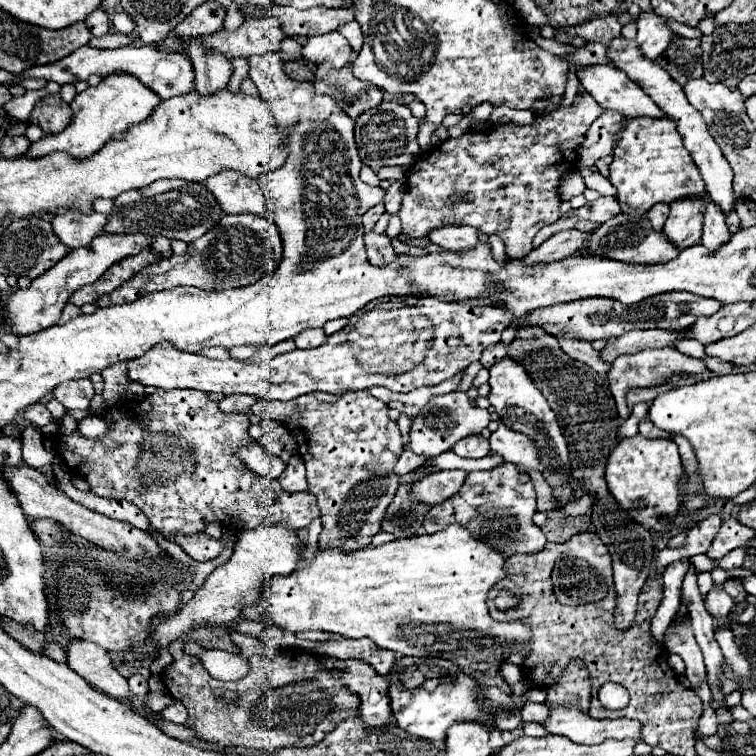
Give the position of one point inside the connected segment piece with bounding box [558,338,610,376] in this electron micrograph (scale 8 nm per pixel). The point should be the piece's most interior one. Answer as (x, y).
(582, 351)

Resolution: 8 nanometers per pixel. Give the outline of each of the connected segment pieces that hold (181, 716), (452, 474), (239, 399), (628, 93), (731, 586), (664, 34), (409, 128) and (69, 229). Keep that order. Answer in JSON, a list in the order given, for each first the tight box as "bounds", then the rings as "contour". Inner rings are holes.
[{"bounds":[160,700,188,724],"contour":[[[172,700],[172,704],[166,706],[160,714],[164,716],[164,720],[172,720],[174,724],[184,724],[184,720],[188,716],[186,708],[184,708],[184,704],[180,700]]]},{"bounds":[412,470,468,506],"contour":[[[464,470],[432,472],[414,484],[412,496],[422,500],[428,506],[442,504],[444,500],[452,498],[460,490],[466,476],[468,476],[468,472],[464,472]]]},{"bounds":[220,394,256,412],"contour":[[[230,394],[230,396],[224,396],[224,400],[220,402],[220,410],[222,412],[248,412],[254,402],[256,402],[256,396]]]},{"bounds":[576,66,664,118],"contour":[[[578,66],[576,76],[584,90],[604,108],[604,110],[616,110],[622,112],[628,118],[638,118],[638,116],[650,116],[650,118],[662,118],[664,112],[652,102],[652,98],[638,86],[634,84],[628,76],[624,76],[622,70],[612,68],[612,66]]]},{"bounds":[724,580,746,602],"contour":[[[726,580],[724,590],[734,598],[734,602],[744,602],[746,600],[746,590],[740,580]]]},{"bounds":[636,12,674,60],"contour":[[[642,12],[636,24],[638,24],[636,42],[640,44],[640,48],[644,48],[642,52],[646,58],[656,60],[672,42],[672,36],[674,36],[672,28],[666,26],[664,18],[650,12]]]},{"bounds":[356,106,420,172],"contour":[[[400,106],[400,116],[378,108],[362,112],[362,116],[356,118],[356,146],[360,152],[360,160],[374,172],[378,172],[384,166],[412,166],[420,152],[416,140],[418,126],[420,120],[412,116],[408,106]]]},{"bounds":[52,212,108,248],"contour":[[[62,212],[52,218],[52,226],[62,244],[70,248],[88,246],[96,236],[104,234],[104,226],[108,224],[108,214],[92,212],[84,216],[80,212]]]}]

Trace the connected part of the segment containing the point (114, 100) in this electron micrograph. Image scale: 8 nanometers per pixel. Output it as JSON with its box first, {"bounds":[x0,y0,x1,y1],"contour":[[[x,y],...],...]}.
{"bounds":[26,72,162,158],"contour":[[[116,72],[116,76],[106,76],[100,80],[98,86],[88,86],[72,100],[70,104],[74,112],[72,124],[64,132],[56,136],[44,136],[36,144],[32,144],[26,156],[40,158],[56,150],[66,150],[76,158],[88,158],[94,152],[98,152],[116,134],[126,132],[132,124],[144,122],[152,114],[152,110],[160,104],[160,100],[162,98],[156,96],[148,86],[140,84],[140,80],[136,80],[134,76],[126,76],[126,72]]]}

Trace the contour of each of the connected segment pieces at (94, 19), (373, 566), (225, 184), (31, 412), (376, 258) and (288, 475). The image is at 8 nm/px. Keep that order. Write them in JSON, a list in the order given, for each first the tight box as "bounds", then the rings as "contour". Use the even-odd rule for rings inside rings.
[{"bounds":[86,8,110,38],"contour":[[[98,8],[92,12],[92,16],[86,18],[86,26],[94,38],[100,38],[110,32],[110,16],[102,8]]]},{"bounds":[242,524,532,672],"contour":[[[452,524],[448,526],[446,530],[442,532],[436,532],[436,534],[420,534],[420,536],[412,536],[412,538],[406,538],[406,540],[394,540],[394,542],[388,542],[388,544],[382,544],[380,548],[364,548],[364,550],[358,550],[358,552],[340,552],[340,550],[318,550],[316,552],[316,560],[314,564],[310,566],[298,566],[296,572],[292,572],[290,576],[276,576],[268,582],[268,590],[266,594],[262,596],[262,600],[254,602],[252,606],[246,606],[242,608],[242,616],[246,620],[260,620],[262,618],[262,612],[268,612],[272,616],[272,620],[284,628],[284,630],[290,630],[290,632],[300,632],[300,630],[322,630],[322,632],[330,632],[330,634],[340,634],[340,636],[346,636],[346,638],[370,638],[376,646],[380,648],[386,648],[386,650],[394,650],[398,654],[404,654],[404,656],[436,656],[436,658],[446,658],[450,662],[454,662],[456,666],[464,668],[464,666],[472,666],[474,670],[478,672],[484,672],[488,670],[490,666],[500,666],[500,664],[516,664],[516,666],[522,666],[524,658],[530,654],[530,648],[528,648],[528,642],[532,638],[532,632],[528,628],[528,624],[522,624],[522,622],[496,622],[490,618],[490,610],[488,610],[488,604],[486,604],[486,594],[490,588],[494,588],[500,580],[504,580],[508,576],[504,564],[506,564],[508,556],[502,556],[500,550],[484,544],[482,540],[474,538],[472,532],[468,532],[466,528],[458,526],[458,524]]]},{"bounds":[206,170,268,214],"contour":[[[222,170],[220,174],[214,174],[206,180],[206,188],[216,196],[220,208],[224,214],[266,214],[268,212],[268,196],[258,186],[256,180],[242,176],[240,172],[234,172],[230,176],[230,170]]]},{"bounds":[24,402,52,428],"contour":[[[36,402],[36,404],[32,404],[32,406],[26,408],[24,420],[30,422],[30,424],[34,424],[34,426],[38,426],[38,428],[42,428],[42,426],[46,426],[46,424],[52,422],[52,414],[48,412],[48,408],[44,404]]]},{"bounds":[364,230,398,266],"contour":[[[370,230],[364,234],[364,238],[366,238],[366,252],[368,252],[370,264],[384,266],[398,258],[398,254],[394,252],[390,238],[386,234],[376,234],[374,230]]]},{"bounds":[280,454,308,492],"contour":[[[294,454],[288,460],[288,468],[284,470],[284,474],[280,476],[280,486],[286,492],[302,492],[308,490],[308,482],[306,482],[306,468],[304,468],[304,460],[300,460],[298,454]]]}]

